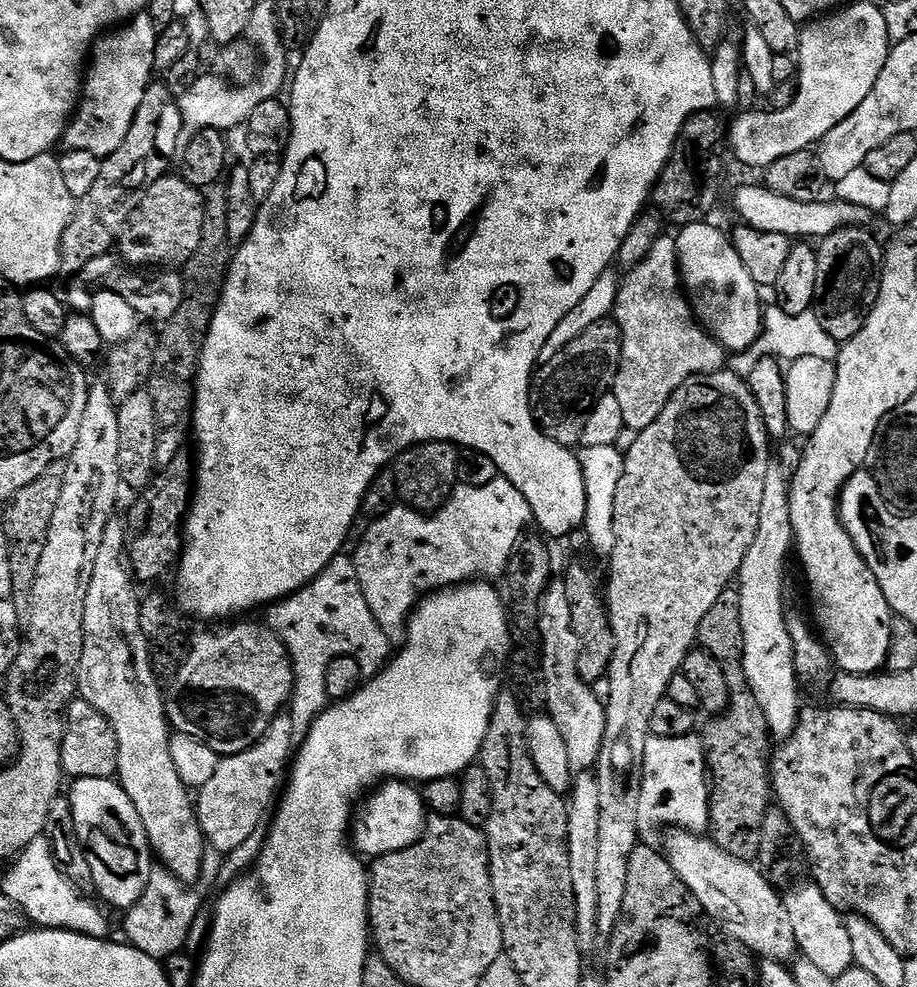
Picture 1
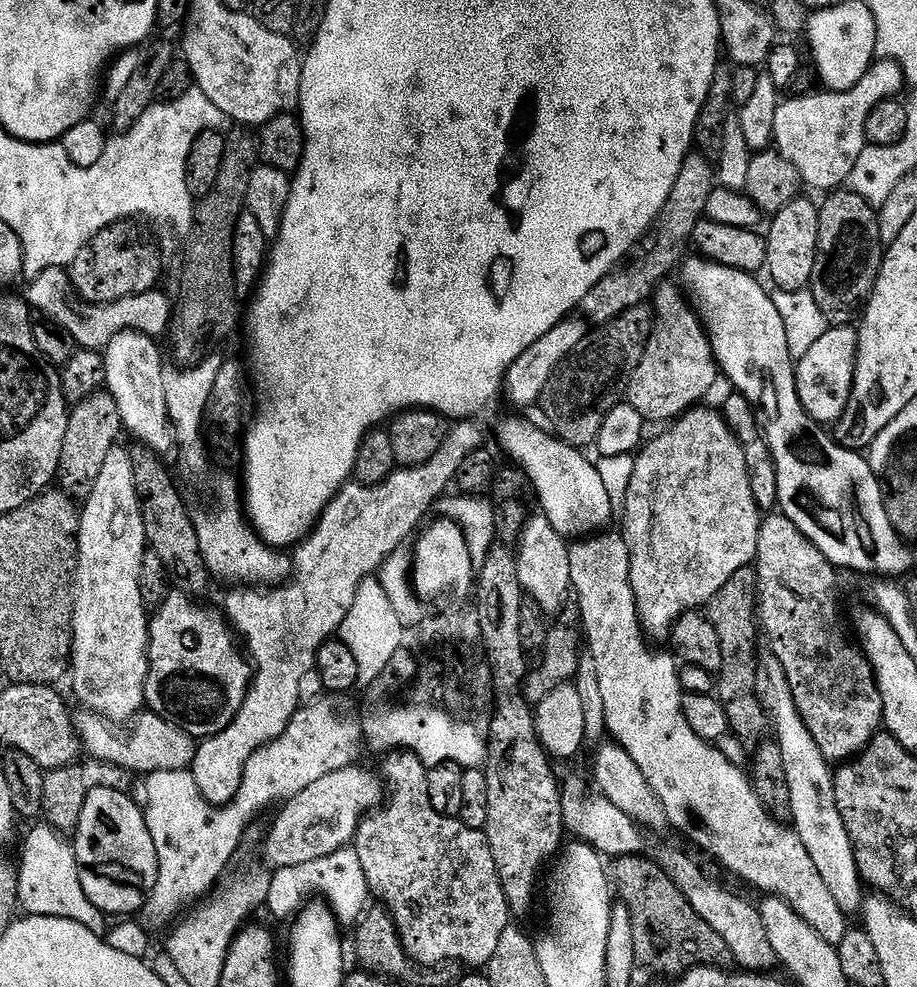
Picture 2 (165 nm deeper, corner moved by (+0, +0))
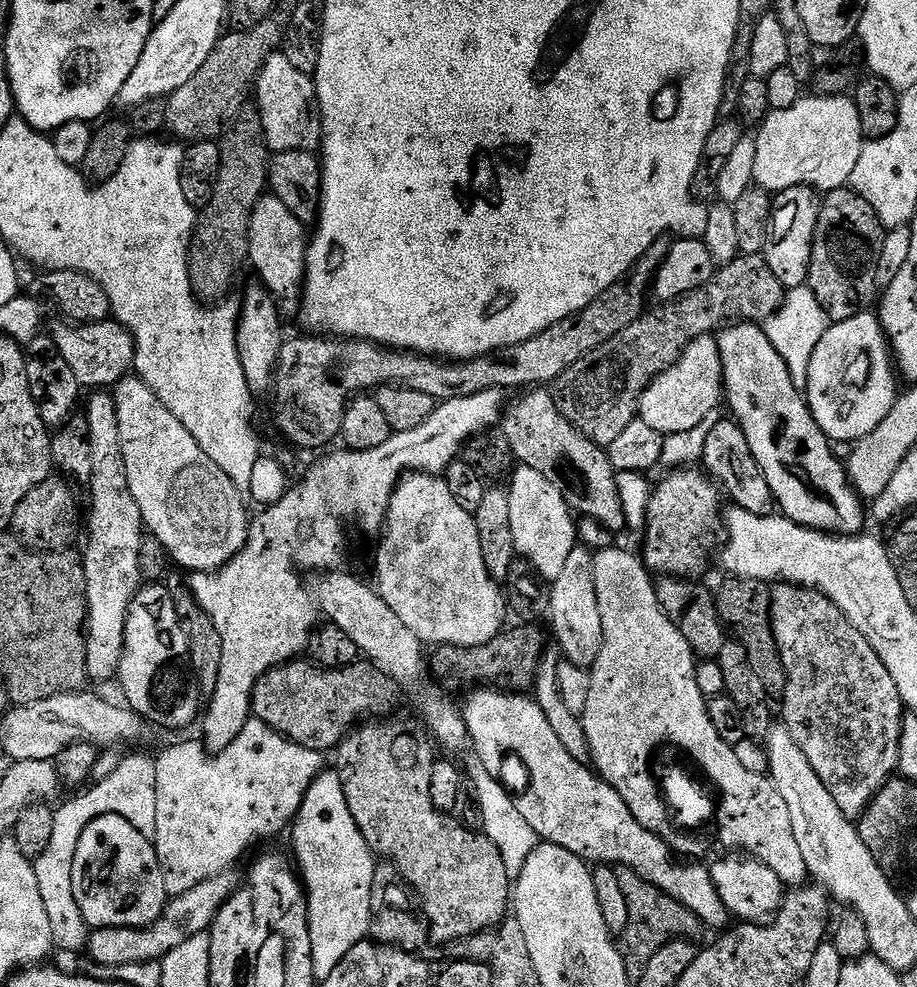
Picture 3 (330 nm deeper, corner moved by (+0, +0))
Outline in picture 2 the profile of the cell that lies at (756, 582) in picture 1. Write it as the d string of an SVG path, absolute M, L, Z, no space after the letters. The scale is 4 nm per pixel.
M775 662L763 665L756 683L756 692L764 705L765 713L770 714L770 724L776 735L774 741L781 748L782 763L786 770L786 782L790 790L790 824L796 829L798 838L802 838L802 846L806 846L814 866L818 866L818 874L822 874L822 882L834 894L834 902L838 902L840 911L851 914L862 904L862 881L856 865L856 851L848 837L846 826L842 822L842 814L836 805L836 785L834 772L818 750L812 735L802 722L794 706L790 694L788 680L784 671Z

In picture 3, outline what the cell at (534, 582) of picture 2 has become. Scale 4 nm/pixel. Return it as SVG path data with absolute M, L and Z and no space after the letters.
M520 466L511 476L512 484L509 483L507 489L510 494L510 531L514 533L516 555L532 564L545 582L556 580L570 554L578 547L577 517L569 508L564 491L554 486L554 482L542 478L538 470Z

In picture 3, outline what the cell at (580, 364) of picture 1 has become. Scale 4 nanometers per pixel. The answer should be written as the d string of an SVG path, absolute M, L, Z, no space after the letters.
M741 254L735 260L731 260L729 264L717 267L716 275L712 277L710 282L706 282L701 288L686 294L680 300L657 303L655 305L657 308L649 307L639 320L635 320L630 326L626 326L626 330L622 330L622 334L614 334L614 338L610 338L610 342L598 346L598 350L590 350L590 354L586 354L586 358L578 358L578 362L574 362L574 366L570 366L570 370L566 370L559 378L553 380L550 385L550 391L554 402L558 406L558 410L562 410L562 418L566 418L566 422L573 424L582 434L586 434L586 438L590 438L590 442L601 446L612 444L614 438L620 437L622 430L626 430L626 426L630 426L630 422L638 419L640 399L644 391L652 385L653 380L657 376L663 374L670 366L674 366L674 362L678 362L678 358L684 353L686 346L690 346L690 342L694 342L700 336L706 336L723 329L729 322L767 322L779 310L780 303L784 300L785 291L785 288L778 282L778 278L774 278L774 273L770 271L770 266L765 262L763 255L745 256Z

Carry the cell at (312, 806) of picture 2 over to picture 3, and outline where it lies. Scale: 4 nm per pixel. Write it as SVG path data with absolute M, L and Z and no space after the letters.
M227 870L208 876L198 882L190 890L173 895L168 903L164 905L164 912L156 920L156 923L147 928L97 928L87 937L86 952L92 955L92 960L100 964L101 969L117 968L130 962L150 962L151 960L163 961L168 953L173 952L178 946L189 943L199 932L207 933L216 921L216 915L220 912L220 907L233 896L236 889L242 883L241 873L236 870Z

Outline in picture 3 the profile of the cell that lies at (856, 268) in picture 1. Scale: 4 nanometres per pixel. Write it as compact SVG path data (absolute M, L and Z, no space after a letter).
M851 187L836 188L823 197L818 214L818 226L814 230L807 285L814 290L814 298L822 302L822 310L826 310L829 321L854 318L858 314L869 311L877 303L880 278L878 262L885 235L886 229L880 223L878 214L872 209L870 202L866 202L866 198L852 191Z

